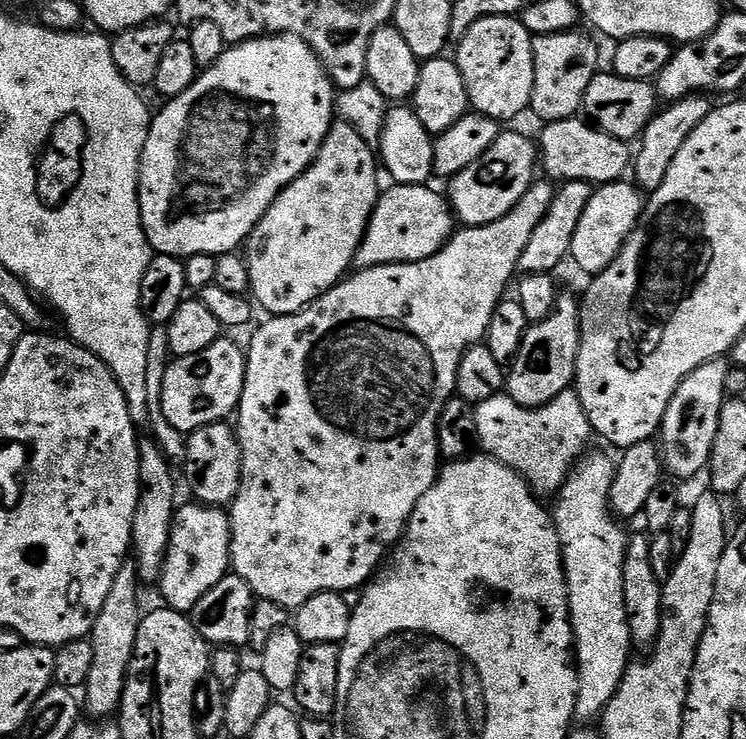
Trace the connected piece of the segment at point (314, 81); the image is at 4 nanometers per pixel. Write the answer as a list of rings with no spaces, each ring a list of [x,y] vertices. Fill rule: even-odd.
[[[261,36],[258,40],[246,40],[225,47],[222,58],[197,75],[196,80],[182,94],[171,97],[160,113],[150,120],[144,153],[140,159],[140,213],[144,223],[144,233],[153,253],[162,256],[187,258],[198,254],[218,257],[228,252],[236,252],[247,241],[256,224],[270,210],[278,194],[290,186],[316,160],[318,150],[334,123],[334,85],[324,63],[314,54],[314,50],[297,36]]]

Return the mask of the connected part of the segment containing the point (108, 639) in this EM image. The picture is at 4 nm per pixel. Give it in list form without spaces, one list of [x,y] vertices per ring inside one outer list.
[[[133,559],[124,561],[119,574],[102,602],[102,610],[92,627],[90,639],[94,646],[94,666],[90,666],[90,678],[82,689],[82,704],[93,721],[100,722],[119,713],[120,703],[124,697],[124,687],[128,681],[128,663],[132,660],[134,646],[142,619],[140,612],[140,588],[142,581]]]

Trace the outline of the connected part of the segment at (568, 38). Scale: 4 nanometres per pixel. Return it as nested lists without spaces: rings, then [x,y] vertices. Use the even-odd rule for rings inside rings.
[[[569,30],[533,39],[534,90],[530,112],[540,122],[573,119],[584,107],[584,95],[601,64],[595,42],[580,31]]]

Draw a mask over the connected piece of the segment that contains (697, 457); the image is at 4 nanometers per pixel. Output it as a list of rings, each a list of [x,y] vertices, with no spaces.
[[[724,358],[707,360],[678,386],[674,398],[660,423],[658,447],[665,469],[680,480],[688,480],[709,467],[714,438],[718,434],[720,412],[726,399],[726,374],[730,367]]]

